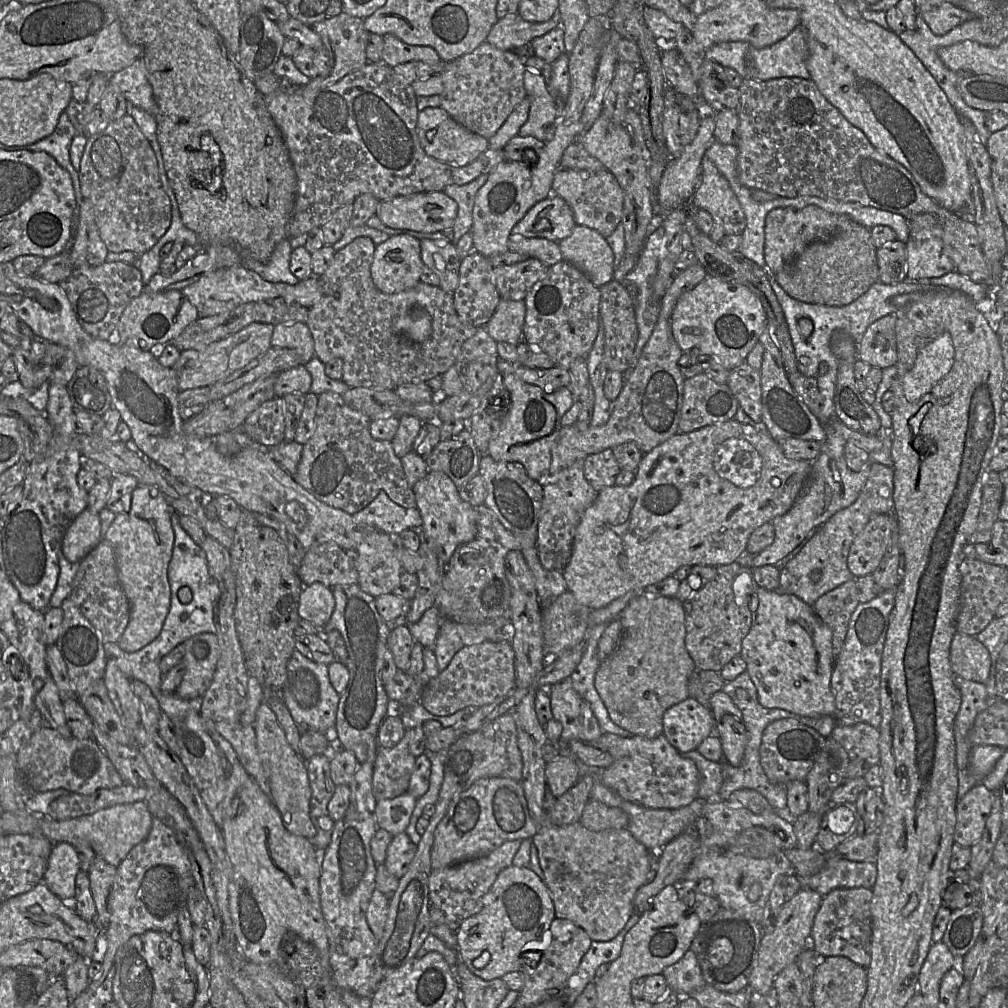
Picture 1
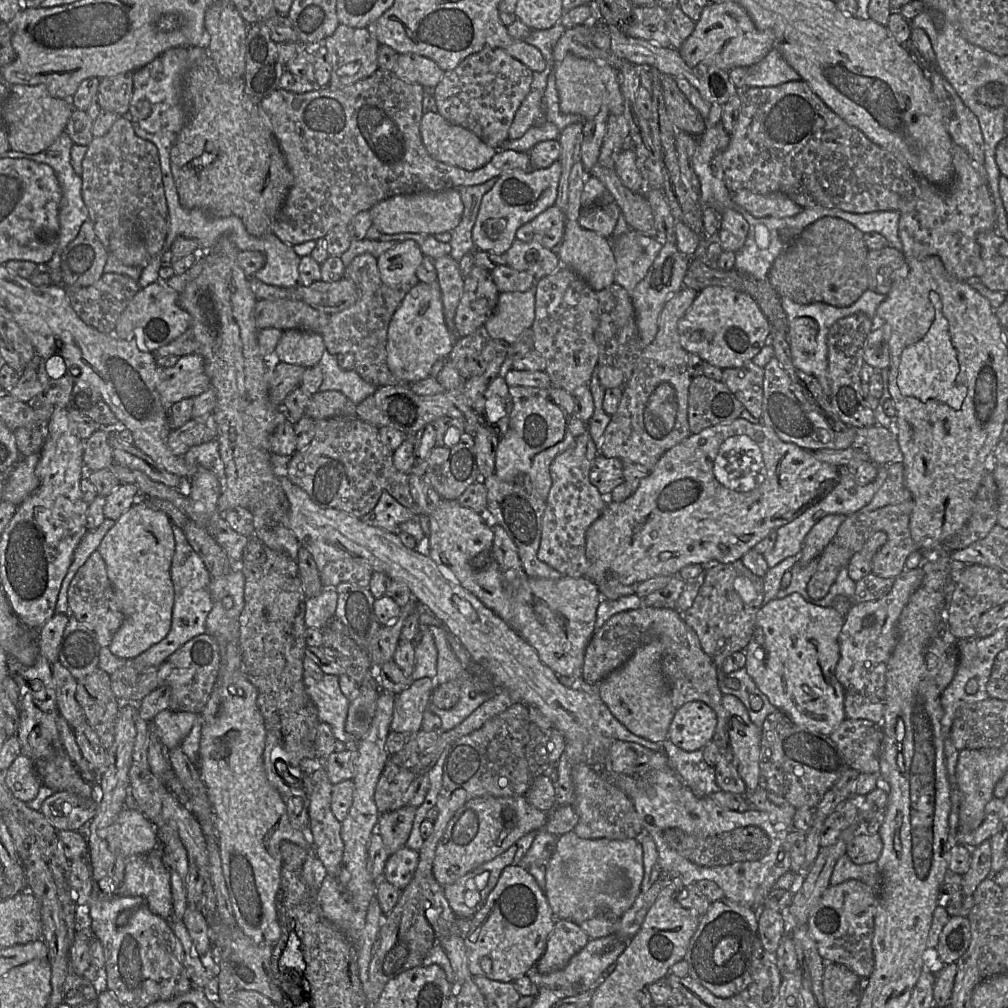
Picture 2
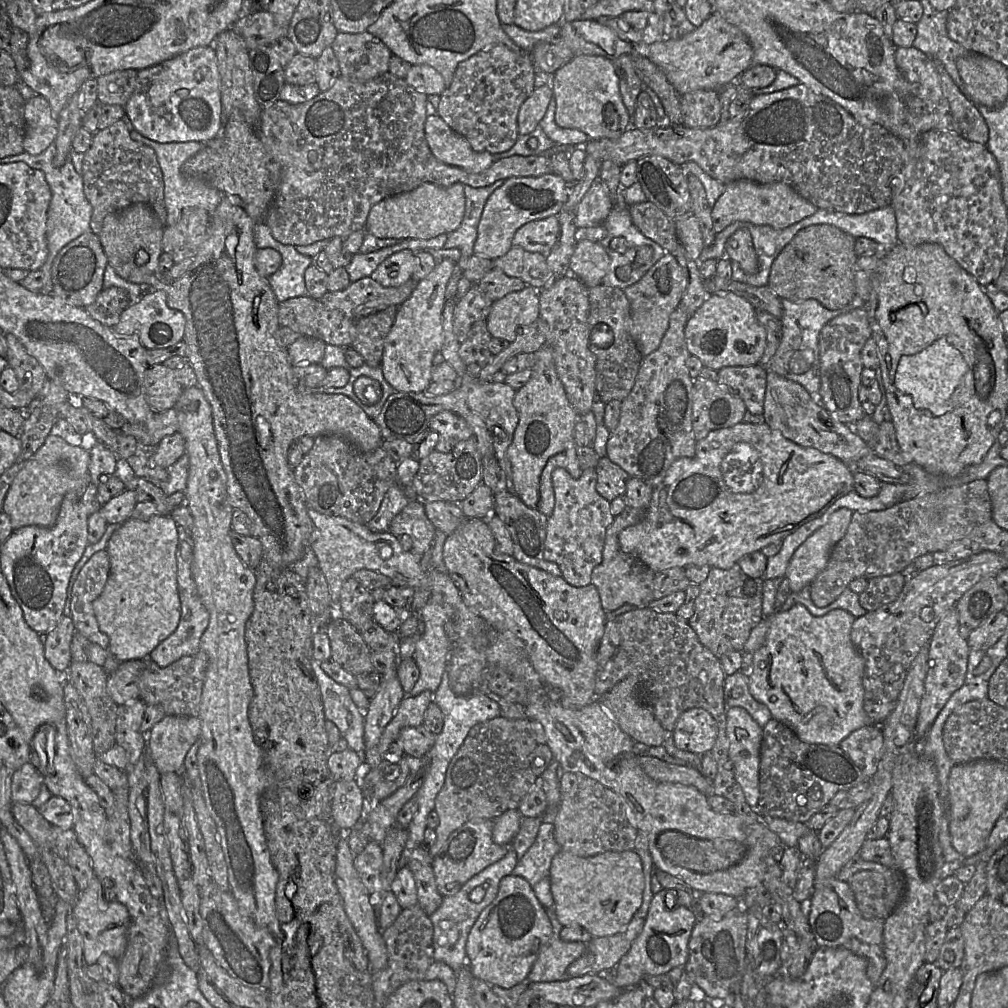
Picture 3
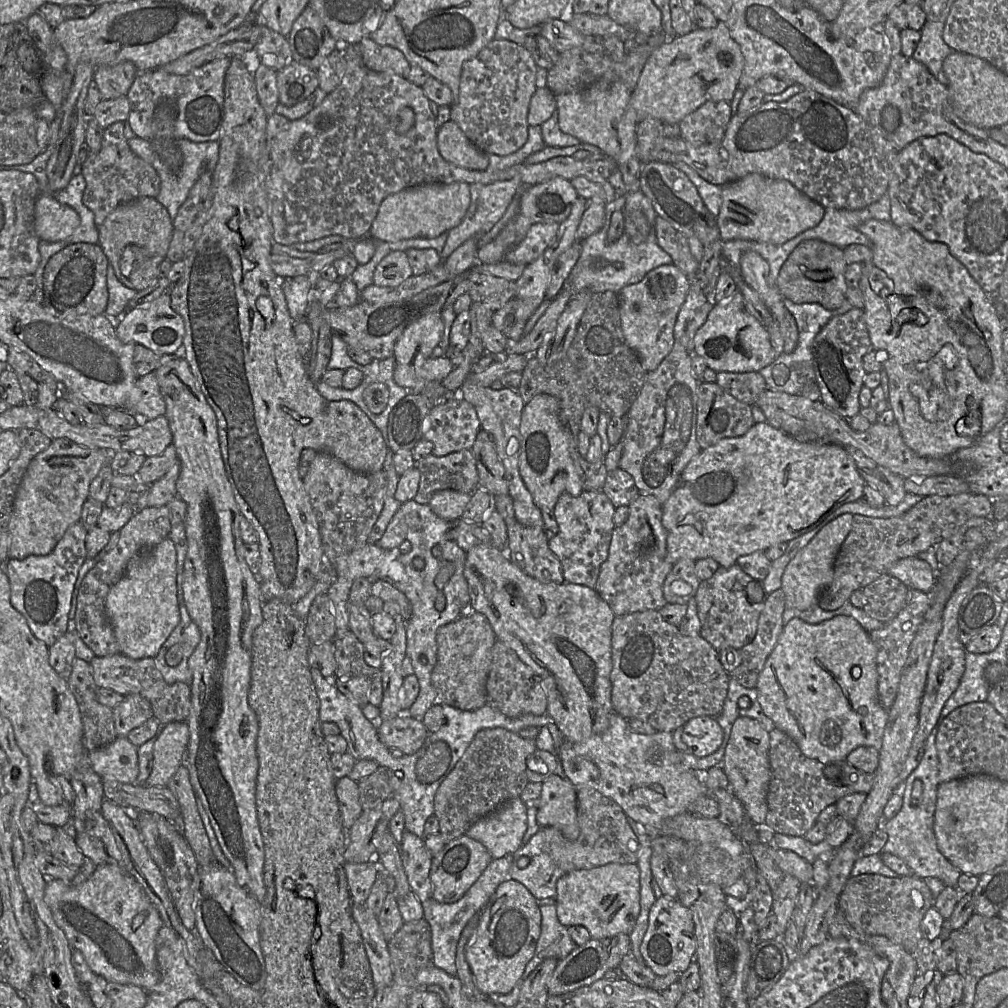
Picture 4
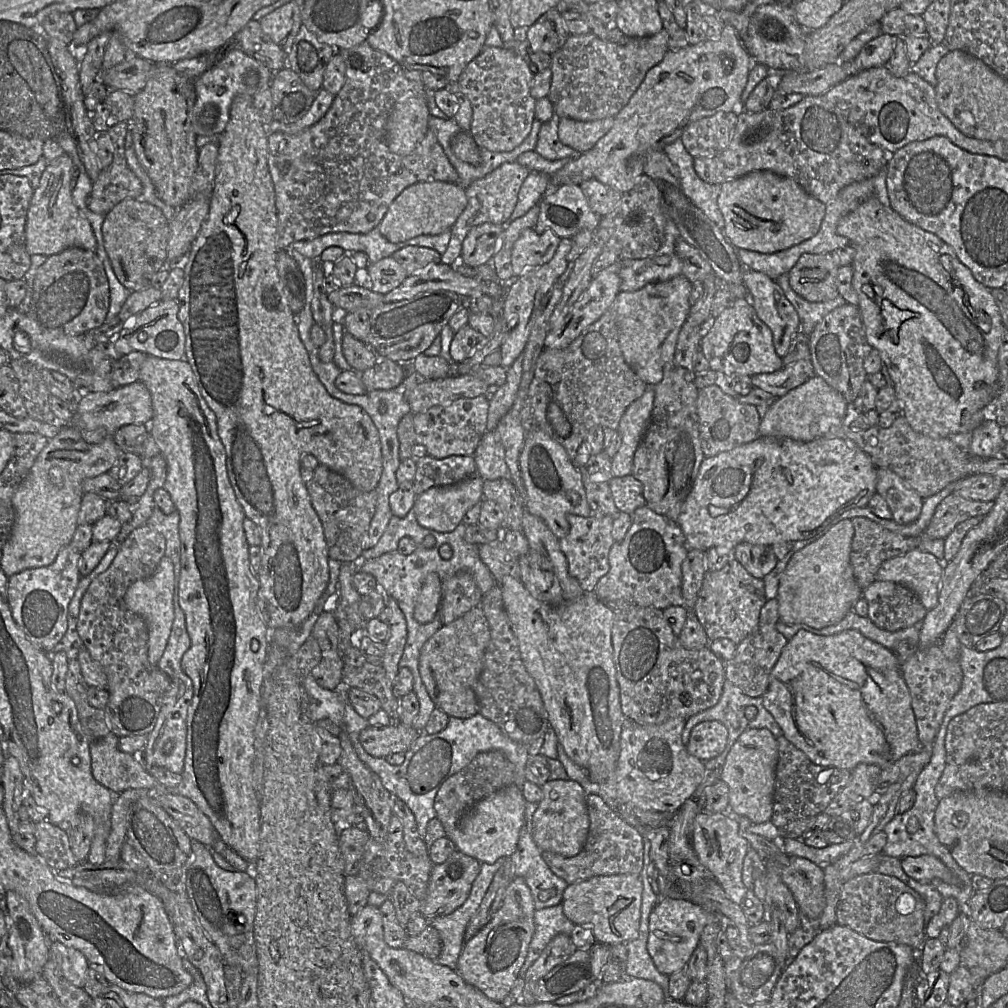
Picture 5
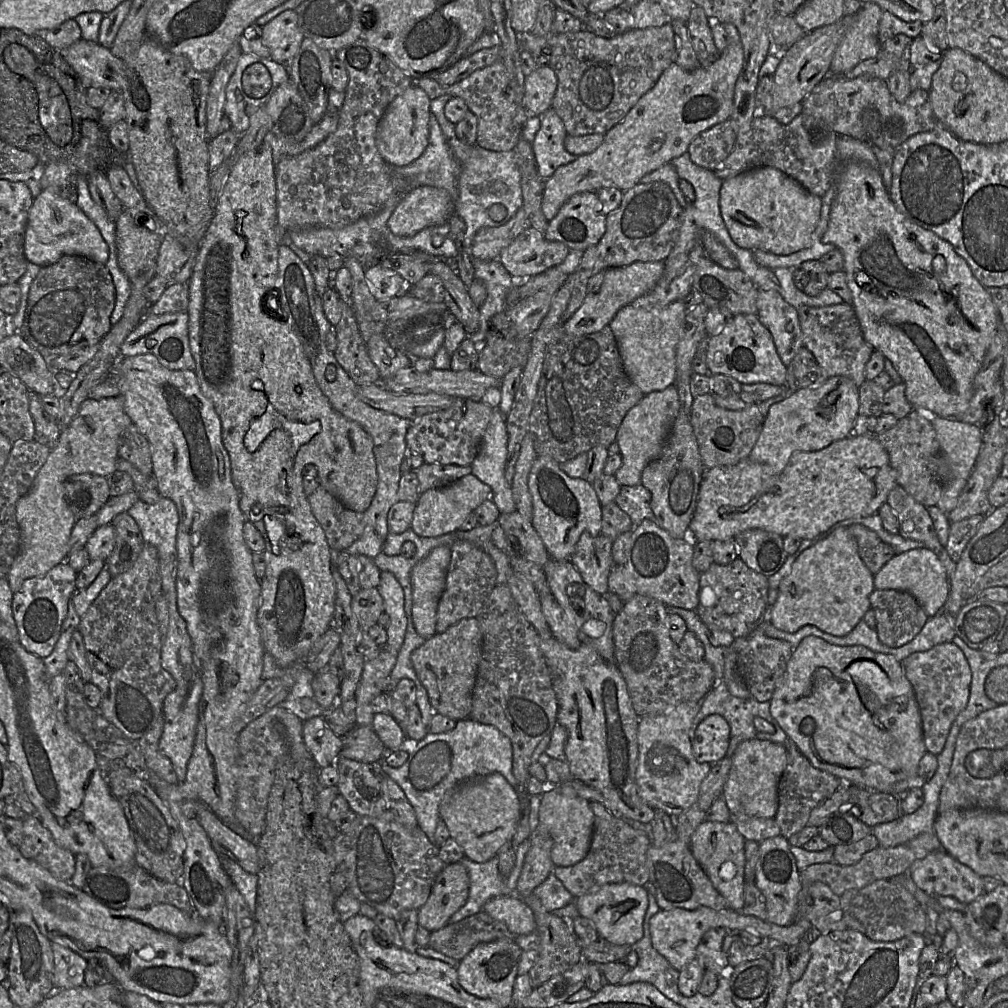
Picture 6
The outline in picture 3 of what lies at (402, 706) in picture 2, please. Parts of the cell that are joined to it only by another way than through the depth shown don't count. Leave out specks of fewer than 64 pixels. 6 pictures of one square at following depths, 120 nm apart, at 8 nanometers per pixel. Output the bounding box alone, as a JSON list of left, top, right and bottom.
[378,691,434,758]

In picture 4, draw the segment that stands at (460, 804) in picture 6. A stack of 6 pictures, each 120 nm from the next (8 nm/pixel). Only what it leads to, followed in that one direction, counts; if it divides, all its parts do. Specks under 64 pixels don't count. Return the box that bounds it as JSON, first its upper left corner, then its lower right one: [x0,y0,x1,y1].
[465,797,528,859]

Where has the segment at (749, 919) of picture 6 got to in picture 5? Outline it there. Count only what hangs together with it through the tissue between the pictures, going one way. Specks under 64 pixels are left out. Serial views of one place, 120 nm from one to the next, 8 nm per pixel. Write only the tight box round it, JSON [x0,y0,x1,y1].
[647,897,709,974]

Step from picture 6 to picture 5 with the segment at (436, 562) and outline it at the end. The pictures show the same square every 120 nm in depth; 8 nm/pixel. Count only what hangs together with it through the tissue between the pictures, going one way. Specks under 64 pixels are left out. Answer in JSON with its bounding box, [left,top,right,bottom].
[414,573,442,624]

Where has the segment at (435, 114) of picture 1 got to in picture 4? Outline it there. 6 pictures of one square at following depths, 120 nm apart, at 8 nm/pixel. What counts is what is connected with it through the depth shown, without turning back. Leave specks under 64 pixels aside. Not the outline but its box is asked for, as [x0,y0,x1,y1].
[437,120,489,171]

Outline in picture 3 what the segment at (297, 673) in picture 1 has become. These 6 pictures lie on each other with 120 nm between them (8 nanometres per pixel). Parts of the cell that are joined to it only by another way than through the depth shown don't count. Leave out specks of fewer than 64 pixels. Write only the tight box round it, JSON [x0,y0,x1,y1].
[311,659,366,753]

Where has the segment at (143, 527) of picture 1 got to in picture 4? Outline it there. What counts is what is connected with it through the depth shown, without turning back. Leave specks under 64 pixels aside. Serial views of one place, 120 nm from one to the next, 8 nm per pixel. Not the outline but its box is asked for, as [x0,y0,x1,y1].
[105,537,180,659]

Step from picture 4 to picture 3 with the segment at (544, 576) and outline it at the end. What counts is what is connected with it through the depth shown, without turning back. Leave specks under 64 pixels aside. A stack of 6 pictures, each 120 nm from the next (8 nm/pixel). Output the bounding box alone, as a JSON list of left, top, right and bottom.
[493,490,562,577]

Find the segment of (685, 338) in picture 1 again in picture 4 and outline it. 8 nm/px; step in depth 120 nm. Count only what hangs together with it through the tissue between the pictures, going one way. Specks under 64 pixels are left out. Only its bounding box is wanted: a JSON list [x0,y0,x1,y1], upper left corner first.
[694,289,776,372]

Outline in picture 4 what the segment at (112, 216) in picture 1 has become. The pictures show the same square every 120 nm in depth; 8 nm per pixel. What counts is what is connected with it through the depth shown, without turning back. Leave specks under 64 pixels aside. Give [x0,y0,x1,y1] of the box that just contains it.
[82,121,160,227]

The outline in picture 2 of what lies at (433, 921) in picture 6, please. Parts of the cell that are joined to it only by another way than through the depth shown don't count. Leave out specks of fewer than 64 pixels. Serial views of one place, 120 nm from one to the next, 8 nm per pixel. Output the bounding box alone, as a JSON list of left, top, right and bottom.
[433,795,578,887]

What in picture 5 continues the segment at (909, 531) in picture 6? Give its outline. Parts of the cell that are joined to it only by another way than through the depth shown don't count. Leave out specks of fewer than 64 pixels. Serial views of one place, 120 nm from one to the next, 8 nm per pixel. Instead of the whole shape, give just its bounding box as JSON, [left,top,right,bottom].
[876,467,923,525]

